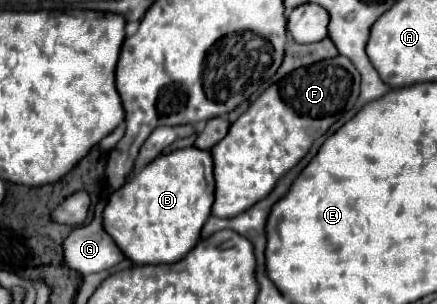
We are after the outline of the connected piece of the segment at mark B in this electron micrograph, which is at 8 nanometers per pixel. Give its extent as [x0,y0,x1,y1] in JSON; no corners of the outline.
[101,147,213,265]

